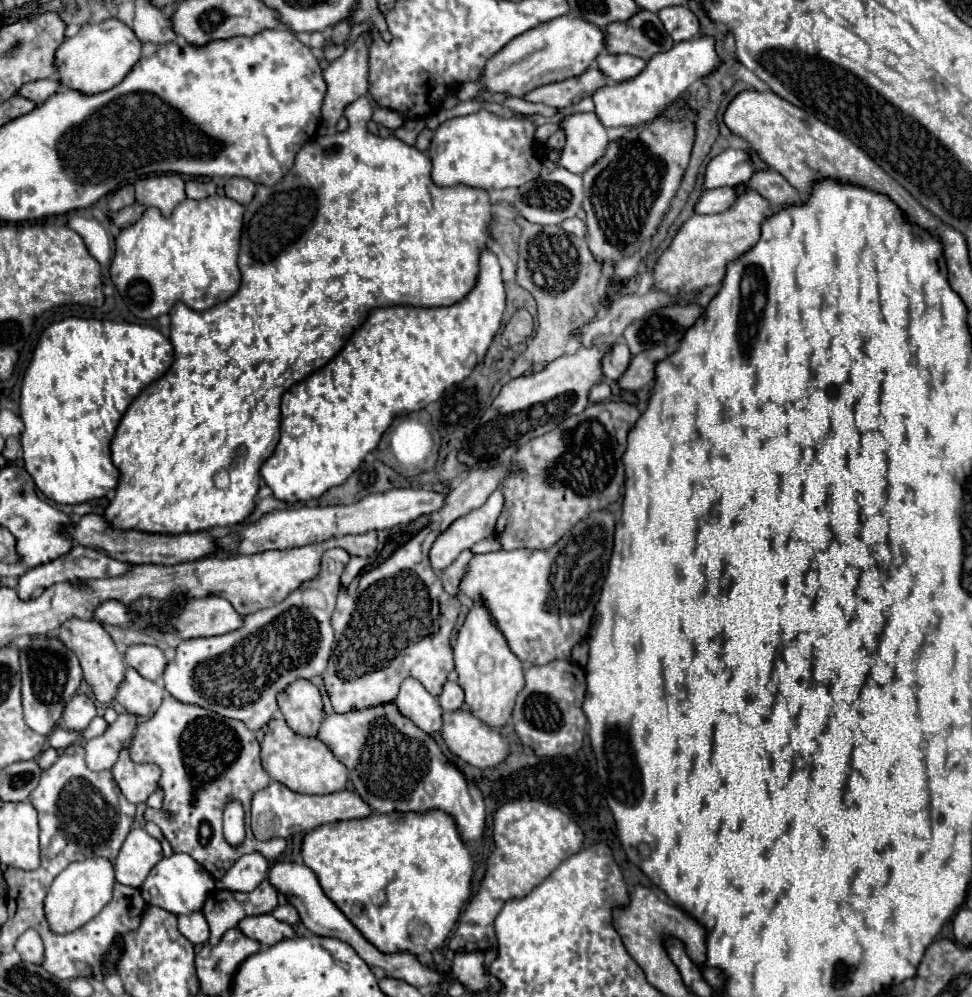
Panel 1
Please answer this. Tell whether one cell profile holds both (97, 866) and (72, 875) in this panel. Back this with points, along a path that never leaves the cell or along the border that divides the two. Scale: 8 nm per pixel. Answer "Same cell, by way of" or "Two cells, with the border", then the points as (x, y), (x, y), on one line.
Same cell, by way of (84, 866)

